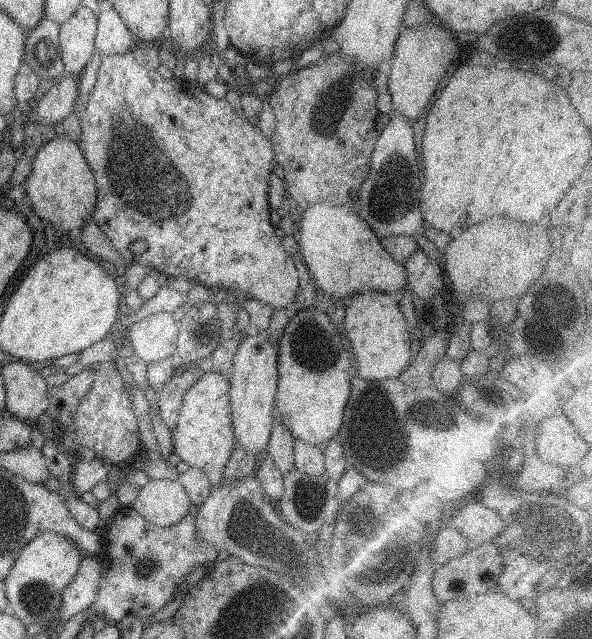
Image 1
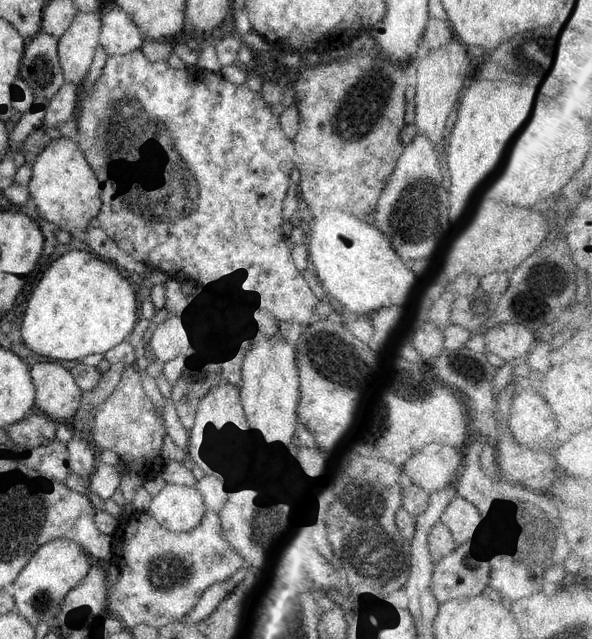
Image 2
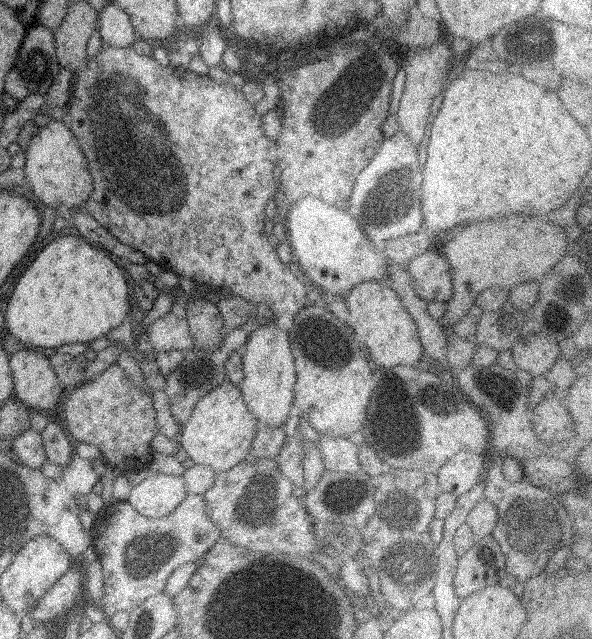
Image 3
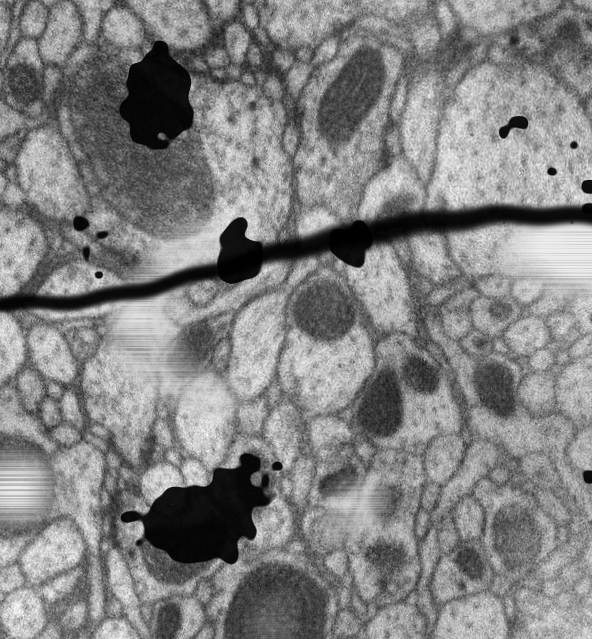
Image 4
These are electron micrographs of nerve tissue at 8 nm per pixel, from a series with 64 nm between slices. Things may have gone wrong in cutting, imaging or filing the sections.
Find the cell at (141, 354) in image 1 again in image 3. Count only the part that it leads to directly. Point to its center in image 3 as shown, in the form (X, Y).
(172, 333)

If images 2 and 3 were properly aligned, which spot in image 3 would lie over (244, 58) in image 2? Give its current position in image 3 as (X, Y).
(226, 63)

